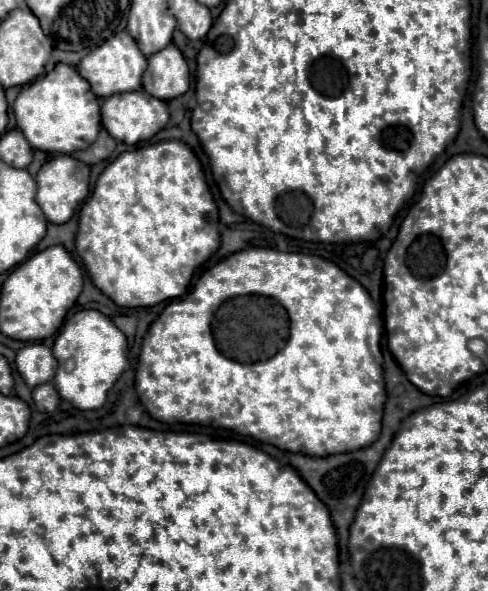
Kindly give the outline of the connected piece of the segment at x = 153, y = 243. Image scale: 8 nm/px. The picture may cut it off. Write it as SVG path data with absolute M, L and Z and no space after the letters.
M167 140L117 156L101 172L91 198L79 210L75 244L93 284L117 306L145 308L181 298L187 292L195 268L209 260L221 244L217 206L191 148L181 140Z

